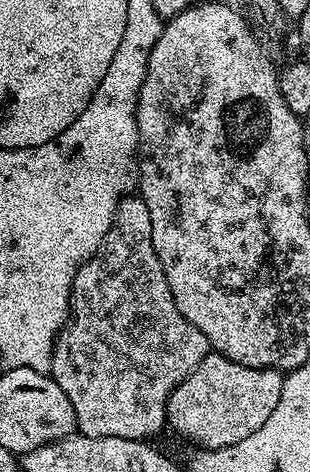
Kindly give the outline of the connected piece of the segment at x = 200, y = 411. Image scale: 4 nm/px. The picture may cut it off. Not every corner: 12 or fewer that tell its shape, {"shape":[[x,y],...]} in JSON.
{"shape":[[212,350],[166,423],[202,450],[244,442],[280,406],[283,373]]}

